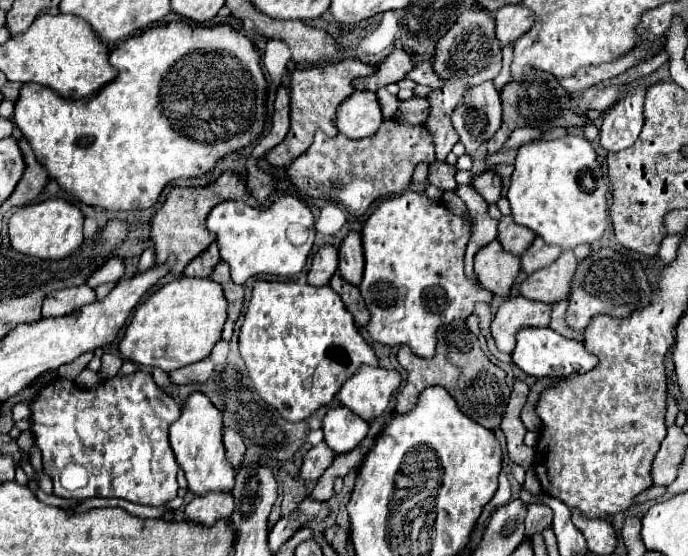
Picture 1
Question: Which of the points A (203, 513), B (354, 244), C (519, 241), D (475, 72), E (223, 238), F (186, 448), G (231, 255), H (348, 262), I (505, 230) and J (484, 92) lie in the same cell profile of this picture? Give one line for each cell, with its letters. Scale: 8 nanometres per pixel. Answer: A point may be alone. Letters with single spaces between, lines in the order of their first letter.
A
B H
C I
D
E G
F
J

